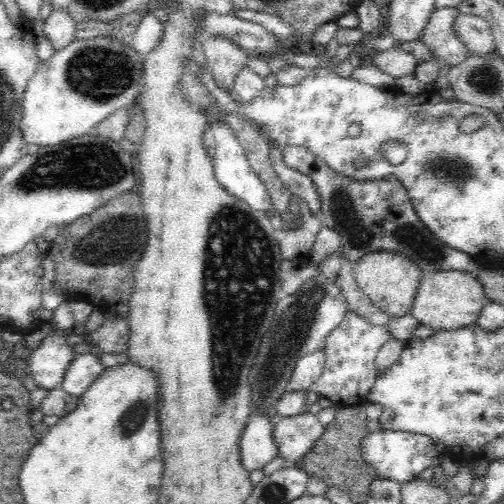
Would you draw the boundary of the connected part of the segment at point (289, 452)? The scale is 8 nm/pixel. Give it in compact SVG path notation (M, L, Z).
M308 410L294 416L272 415L270 422L280 457L284 458L284 462L290 462L295 466L312 450L325 431L325 426L318 421L317 415Z

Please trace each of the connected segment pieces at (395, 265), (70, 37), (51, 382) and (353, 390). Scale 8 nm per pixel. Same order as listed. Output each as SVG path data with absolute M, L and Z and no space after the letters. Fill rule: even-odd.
M387 250L368 252L353 265L353 277L359 289L376 308L388 316L404 316L410 313L423 276L421 268L418 268L407 256Z
M62 9L52 10L45 20L44 35L52 43L55 52L68 48L76 39L76 22L70 17L68 11Z
M47 335L26 358L26 367L36 387L52 390L60 387L75 352L73 345L66 341L66 336Z
M349 312L325 340L324 368L319 379L310 385L309 390L314 390L320 397L328 398L335 407L365 403L366 395L379 376L375 358L380 348L390 339L388 328L368 323L363 316Z

